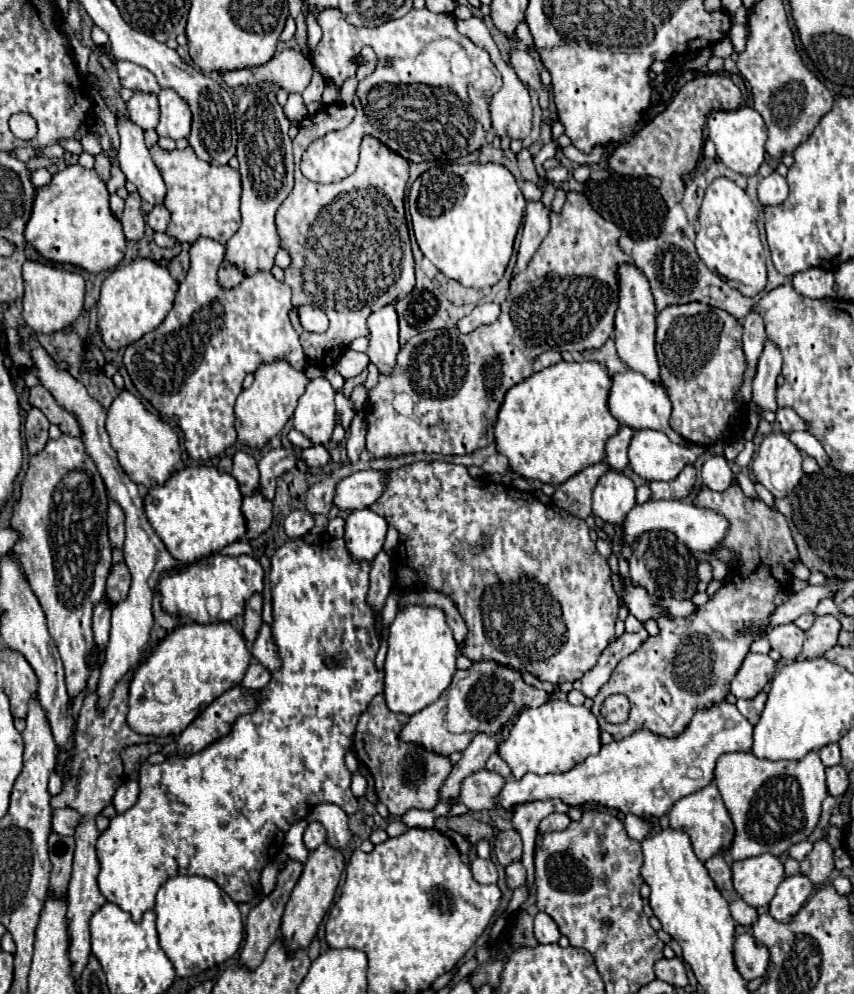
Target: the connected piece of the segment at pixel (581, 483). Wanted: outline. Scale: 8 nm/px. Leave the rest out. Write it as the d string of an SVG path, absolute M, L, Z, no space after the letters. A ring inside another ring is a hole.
M602 461L570 477L566 483L556 487L556 493L552 495L554 505L572 513L578 519L586 519L586 505L590 505L592 501L592 489L596 487L596 481L608 471L614 469L606 461Z

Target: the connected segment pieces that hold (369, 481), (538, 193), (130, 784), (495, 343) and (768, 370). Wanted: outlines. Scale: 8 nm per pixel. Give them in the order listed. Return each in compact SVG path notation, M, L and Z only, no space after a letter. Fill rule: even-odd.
M358 471L338 481L334 493L334 505L340 511L356 511L370 507L384 491L384 473Z
M526 181L522 185L522 193L526 199L532 199L532 201L538 201L542 197L542 187L538 183L532 183L532 181Z
M126 781L124 785L120 785L120 789L116 789L114 795L114 807L118 813L124 813L126 809L130 809L138 799L138 783L136 781Z
M568 193L566 197L566 203L564 203L564 209L562 213L550 213L550 233L548 237L540 243L538 251L534 253L532 261L528 263L528 267L524 269L524 273L518 273L512 281L510 281L510 295L508 297L514 297L514 315L518 315L518 329L514 327L514 321L512 321L512 301L506 301L502 303L502 311L504 315L498 317L496 323L492 325L484 325L484 327L478 327L474 329L472 333L460 333L456 327L454 329L434 329L434 331L424 331L424 333L418 333L416 337L410 337L406 341L406 345L400 349L398 353L398 363L396 363L396 369L392 369L392 373L388 375L380 375L380 381L374 389L368 391L368 407L366 407L366 423L368 423L368 433L366 433L366 449L374 455L374 457L404 457L404 455L414 455L414 453L440 453L440 455L470 455L482 447L488 447L490 443L494 443L494 423L496 423L496 417L498 417L498 411L500 411L500 405L504 401L504 393L508 393L508 389L512 389L512 385L518 385L520 381L528 379L532 375L532 361L544 353L544 351L584 351L584 349L598 349L604 345L604 341L608 337L612 337L612 331L614 331L614 311L616 311L616 303L618 303L618 283L616 283L616 275L614 275L614 269L618 263L624 263L624 261L632 261L626 253L620 251L618 247L618 237L620 237L620 229L612 223L612 221L606 221L602 219L588 203L588 199L580 193ZM398 393L404 393L404 395L412 395L412 413L400 413L396 411L394 407L394 399Z
M768 339L764 343L764 351L760 355L756 379L754 379L754 385L752 385L752 399L756 401L758 411L762 411L762 409L776 411L774 395L776 395L776 379L780 375L780 367L782 367L782 353Z

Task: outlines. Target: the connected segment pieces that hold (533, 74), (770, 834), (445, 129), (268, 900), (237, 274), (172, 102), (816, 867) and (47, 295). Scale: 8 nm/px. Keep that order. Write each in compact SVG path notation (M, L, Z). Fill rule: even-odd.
M514 49L510 53L510 65L512 65L512 69L516 71L516 75L520 77L522 83L536 89L536 93L540 95L540 107L548 109L548 91L544 91L542 85L540 85L540 75L538 75L538 69L536 69L532 55L524 49Z
M752 751L722 755L714 771L714 781L736 827L734 843L724 853L732 855L734 861L762 853L780 857L790 845L804 841L816 827L822 801L828 795L824 769L816 751L810 751L800 761L768 761L756 757ZM766 811L768 819L774 821L766 821Z
M426 7L410 9L400 19L388 21L376 29L368 29L368 27L354 27L352 23L344 21L340 9L324 9L318 13L318 25L322 27L322 39L314 49L312 61L326 81L334 83L336 87L342 87L346 79L354 77L358 69L354 59L360 53L360 49L366 45L374 49L378 65L374 73L370 73L358 83L354 95L354 109L356 109L354 121L346 129L329 132L328 135L315 140L302 155L300 169L308 179L316 183L334 183L352 175L358 163L360 143L366 135L376 137L390 151L398 153L400 157L412 163L440 161L440 159L442 163L456 161L458 157L466 157L468 153L478 151L484 145L484 135L492 127L490 101L492 95L500 89L502 77L494 67L494 63L490 61L488 53L476 47L468 37L458 33L456 23L450 15L432 13Z
M286 859L284 861L284 867L280 869L278 873L278 879L276 879L276 887L270 895L266 895L250 913L248 913L248 919L246 919L246 941L244 941L244 947L242 947L242 953L240 953L240 963L254 969L260 965L260 961L264 959L270 943L280 935L280 919L282 919L282 913L284 913L284 907L286 907L286 901L298 881L302 873L302 863L300 861L294 861L294 859Z
M224 261L224 263L220 265L218 279L220 279L220 285L222 285L222 287L234 287L234 285L238 285L244 277L246 277L246 275L244 275L242 269L238 269L236 265L232 265L232 263L228 263L228 261Z
M162 89L158 99L160 99L160 123L156 127L156 133L160 137L170 137L174 141L188 137L192 111L188 109L188 105L184 105L184 99L174 89Z
M826 833L822 839L818 839L812 847L812 851L800 861L800 871L812 879L814 885L820 885L828 881L828 877L834 871L834 849L826 839Z
M26 261L24 263L24 321L32 331L40 333L54 333L70 323L76 321L84 307L84 277L72 271L64 271L56 265L44 265L38 261Z

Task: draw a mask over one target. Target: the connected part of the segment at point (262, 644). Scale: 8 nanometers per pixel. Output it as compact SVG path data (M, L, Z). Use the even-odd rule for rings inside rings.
M262 625L260 633L252 645L252 655L254 659L268 671L276 671L280 669L280 659L276 653L276 645L272 641L272 631L270 625Z

